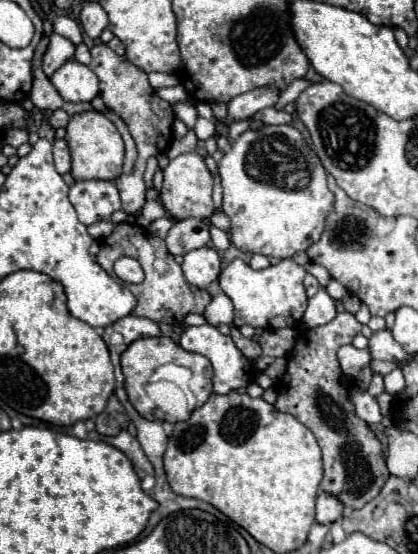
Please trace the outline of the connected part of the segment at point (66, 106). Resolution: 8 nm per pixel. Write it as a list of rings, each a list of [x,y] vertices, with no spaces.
[[[43,35],[43,39],[37,45],[35,57],[33,57],[33,89],[29,93],[29,99],[41,111],[57,111],[57,109],[63,109],[69,115],[91,111],[93,109],[91,103],[69,103],[69,101],[61,99],[61,95],[57,93],[57,89],[51,85],[51,81],[47,79],[47,75],[41,71],[41,61],[43,61],[47,43],[49,43],[49,37]]]

